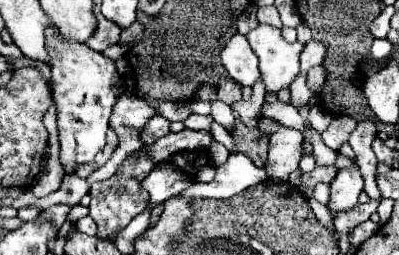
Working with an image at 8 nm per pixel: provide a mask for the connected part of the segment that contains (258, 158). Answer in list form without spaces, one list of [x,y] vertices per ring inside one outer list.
[[[236,119],[234,127],[228,131],[234,139],[234,145],[240,153],[252,159],[256,167],[264,167],[266,163],[266,147],[268,147],[268,135],[260,133],[260,129],[248,129],[240,119]]]

